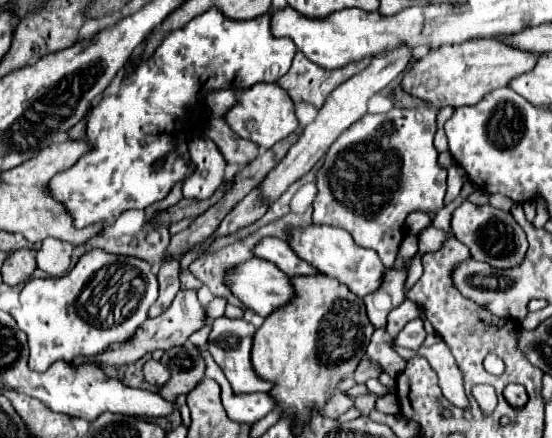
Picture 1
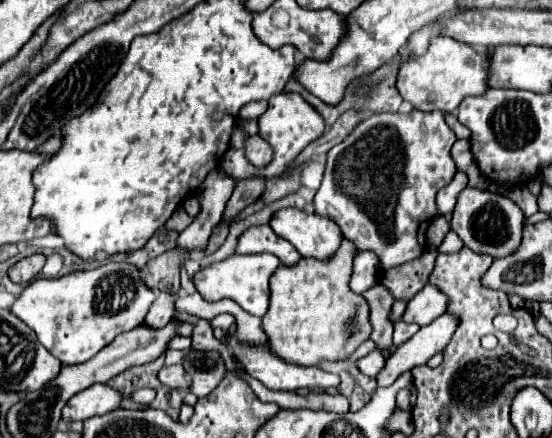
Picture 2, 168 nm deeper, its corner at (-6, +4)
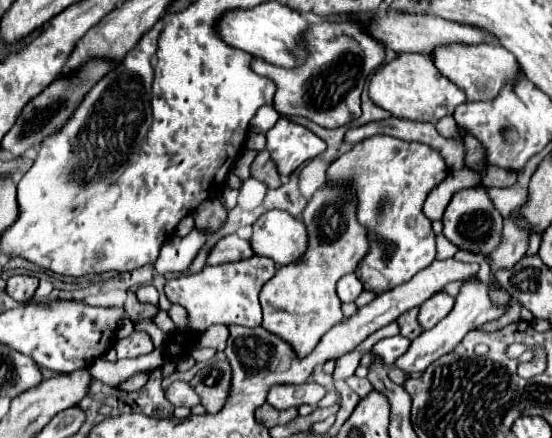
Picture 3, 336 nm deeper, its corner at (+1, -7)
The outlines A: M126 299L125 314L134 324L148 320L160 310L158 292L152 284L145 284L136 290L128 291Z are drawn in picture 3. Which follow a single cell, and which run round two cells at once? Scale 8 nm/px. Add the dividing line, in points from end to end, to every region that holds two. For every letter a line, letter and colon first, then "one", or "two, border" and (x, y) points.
A: two, border (136, 290), (136, 296), (142, 302), (157, 304)

